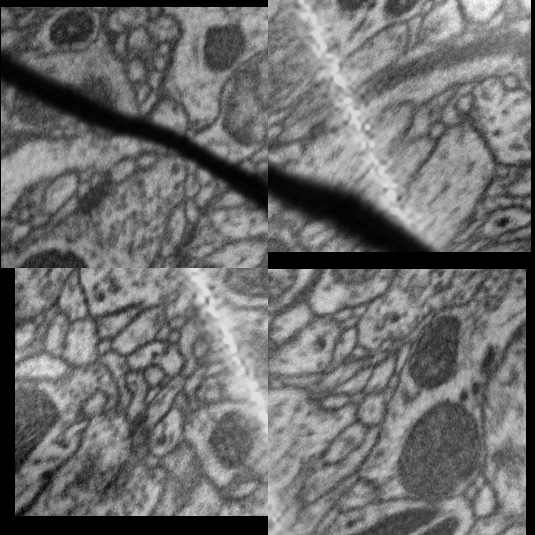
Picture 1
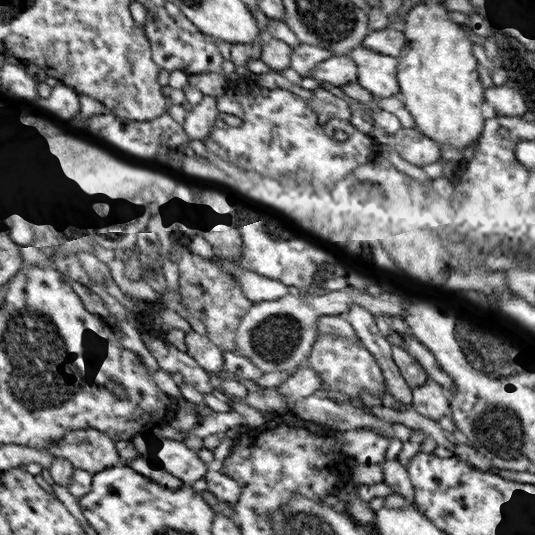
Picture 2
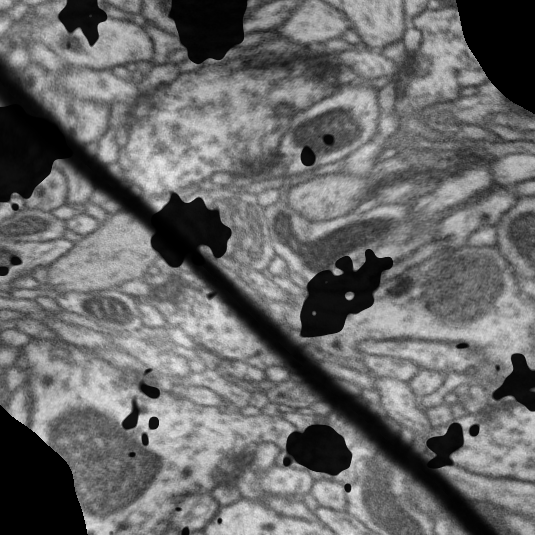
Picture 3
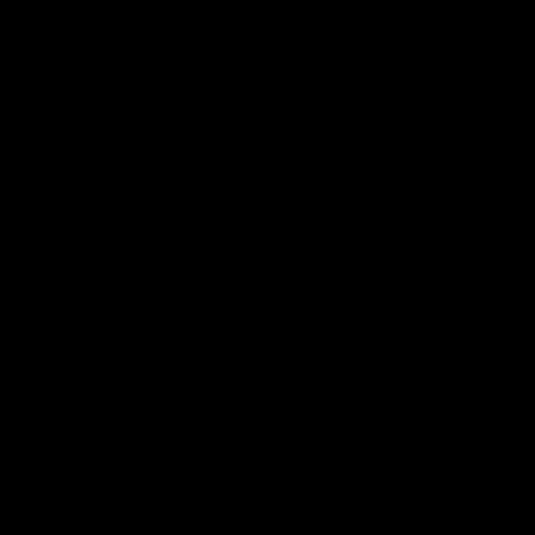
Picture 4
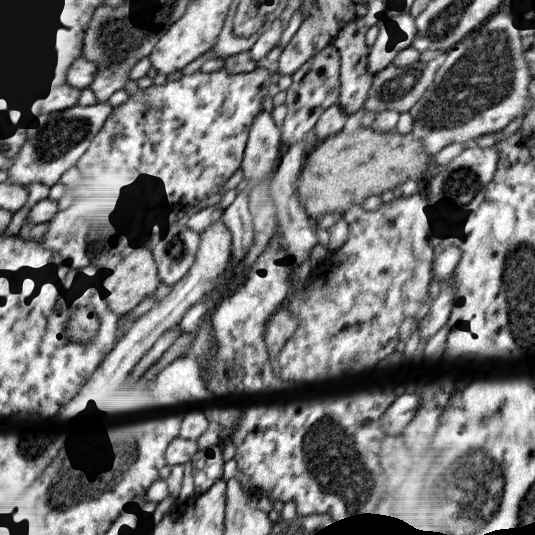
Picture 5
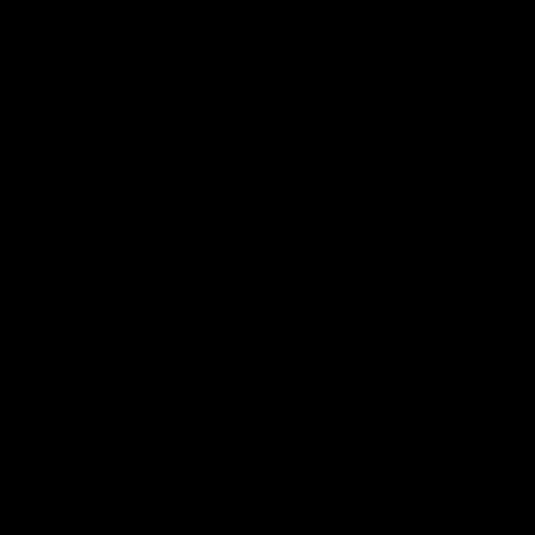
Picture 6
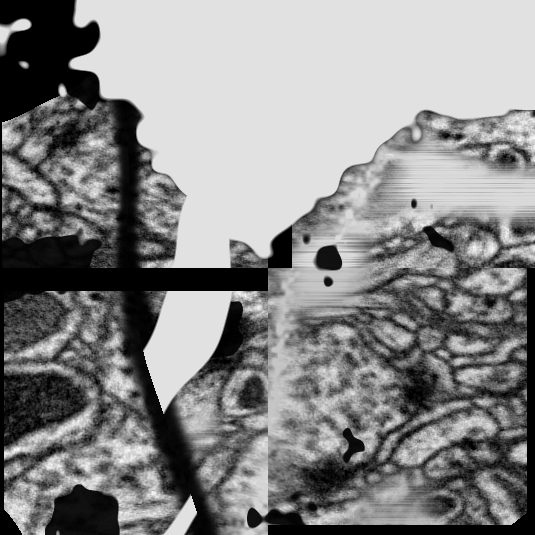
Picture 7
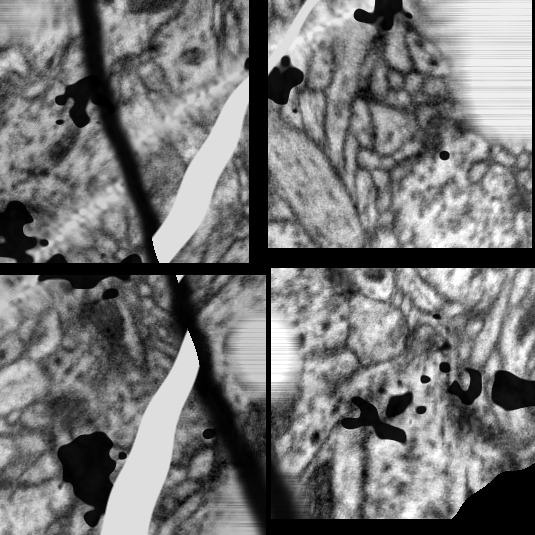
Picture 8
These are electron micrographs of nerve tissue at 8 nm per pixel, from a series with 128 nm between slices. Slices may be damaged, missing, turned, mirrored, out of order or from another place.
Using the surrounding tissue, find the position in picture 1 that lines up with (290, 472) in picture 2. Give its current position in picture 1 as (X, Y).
(249, 322)

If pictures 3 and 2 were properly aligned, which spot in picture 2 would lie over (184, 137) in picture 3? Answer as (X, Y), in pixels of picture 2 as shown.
(253, 129)

